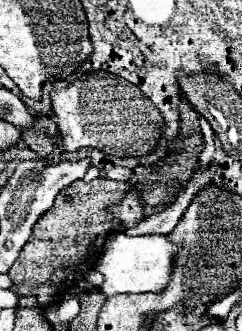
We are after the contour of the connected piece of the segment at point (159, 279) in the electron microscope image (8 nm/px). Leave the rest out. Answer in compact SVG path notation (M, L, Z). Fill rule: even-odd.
M111 233L105 241L103 253L95 263L95 269L103 273L105 281L99 287L99 293L105 297L117 293L145 293L145 291L161 291L171 277L171 259L175 257L177 247L167 241L165 235L137 235L129 237L125 233Z

